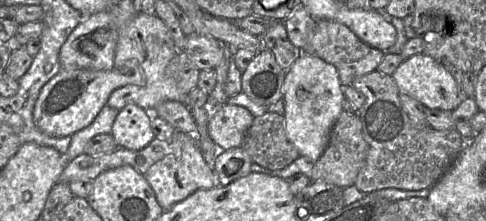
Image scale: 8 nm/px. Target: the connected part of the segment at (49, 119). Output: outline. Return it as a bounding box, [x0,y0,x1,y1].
[33,59,144,136]

